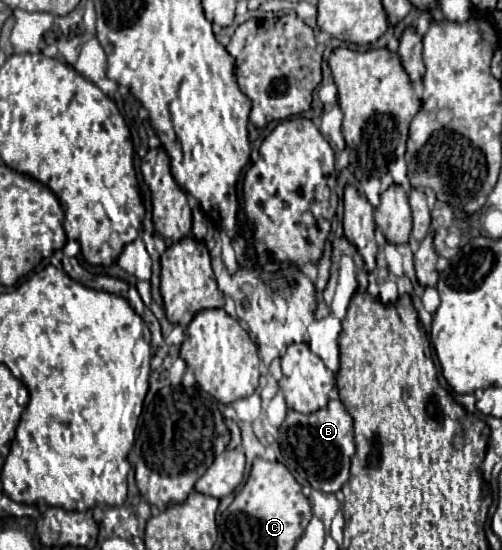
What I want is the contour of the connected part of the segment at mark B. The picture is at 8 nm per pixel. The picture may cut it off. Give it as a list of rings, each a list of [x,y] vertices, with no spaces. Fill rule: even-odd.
[[[328,401],[324,409],[302,415],[298,411],[290,411],[286,417],[286,435],[292,445],[298,463],[304,467],[308,483],[324,493],[336,493],[346,481],[350,471],[350,459],[354,455],[354,433],[352,433],[352,417],[346,413],[340,401]]]

